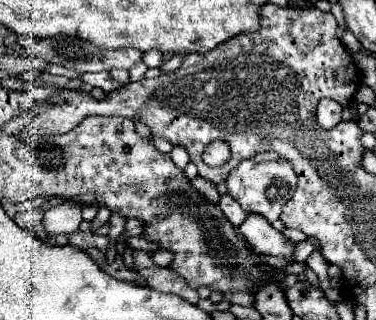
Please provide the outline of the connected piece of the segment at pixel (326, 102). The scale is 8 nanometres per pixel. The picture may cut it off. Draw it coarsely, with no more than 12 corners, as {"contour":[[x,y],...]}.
{"contour":[[333,99],[317,105],[317,123],[333,129],[341,121],[343,107]]}

